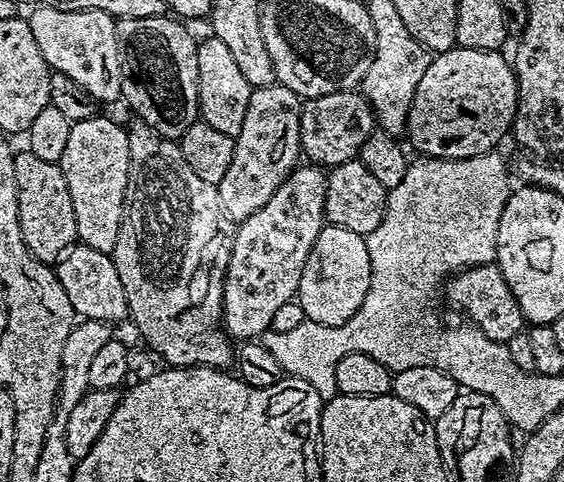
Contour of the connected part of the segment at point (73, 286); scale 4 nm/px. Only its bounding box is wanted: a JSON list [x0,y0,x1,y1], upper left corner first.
[55,244,128,322]

